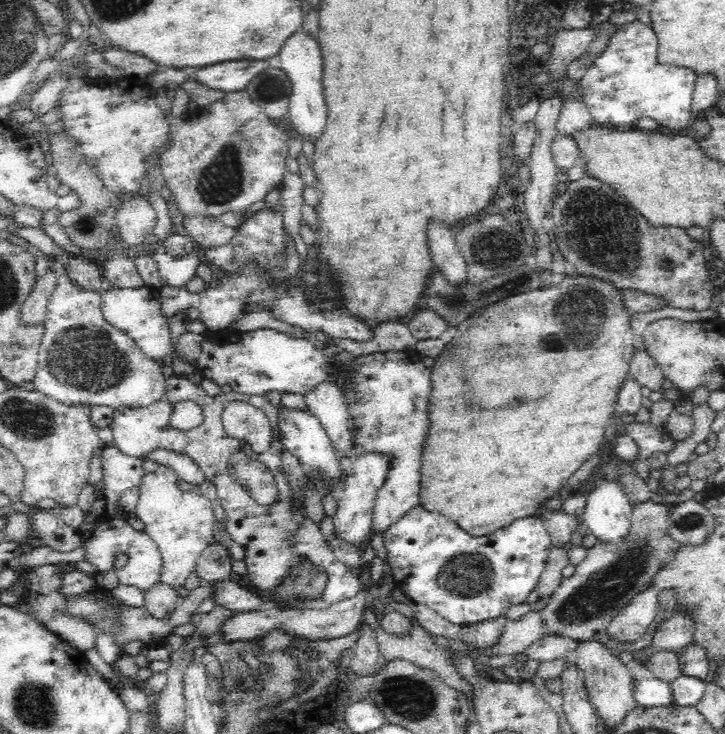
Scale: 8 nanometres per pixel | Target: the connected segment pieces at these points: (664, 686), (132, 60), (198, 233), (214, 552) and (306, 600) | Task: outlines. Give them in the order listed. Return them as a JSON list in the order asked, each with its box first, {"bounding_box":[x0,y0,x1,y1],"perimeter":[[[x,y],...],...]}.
[{"bounding_box":[632,678,673,707],"perimeter":[[[658,678],[634,679],[632,690],[637,706],[655,707],[673,704],[671,686]]]},{"bounding_box":[100,46,163,78],"perimeter":[[[110,46],[100,52],[103,55],[104,62],[122,68],[127,76],[134,76],[134,78],[136,76],[144,78],[163,69],[162,66],[148,60],[148,58],[144,58],[144,56],[120,51]]]},{"bounding_box":[169,204,237,251],"perimeter":[[[177,204],[176,206],[171,205],[169,210],[172,221],[176,225],[182,225],[182,232],[186,232],[186,236],[190,236],[200,251],[228,244],[237,231],[236,227],[222,224],[221,217],[204,214],[184,215],[177,210]]]},{"bounding_box":[195,543,233,584],"perimeter":[[[216,543],[209,544],[201,552],[195,566],[201,584],[230,579],[233,573],[230,569],[232,560],[233,558],[223,546]]]},{"bounding_box":[264,557,328,609],"perimeter":[[[302,557],[289,566],[289,571],[264,598],[274,602],[278,609],[306,609],[324,596],[328,580],[326,569]]]}]

